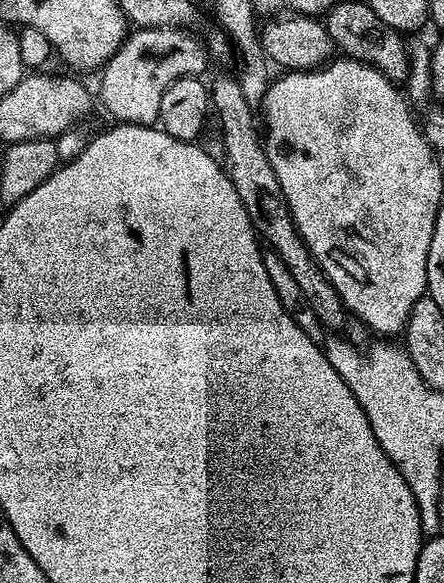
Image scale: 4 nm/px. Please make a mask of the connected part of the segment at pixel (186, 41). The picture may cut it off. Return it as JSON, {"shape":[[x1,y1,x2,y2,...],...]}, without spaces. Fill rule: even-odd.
{"shape":[[152,25,138,27,127,36,122,46,110,56,101,70,102,86,98,93,102,96,102,105,114,116,113,120,118,123,130,125,154,125,160,115,160,103,164,99,164,91,172,87,172,83,180,77,196,77,205,74,207,48,197,41,187,30,182,27,168,25]]}

